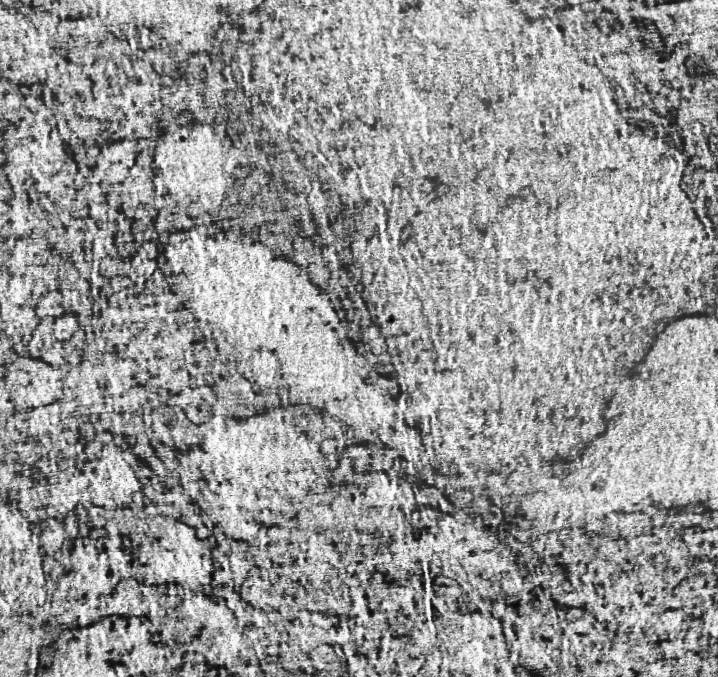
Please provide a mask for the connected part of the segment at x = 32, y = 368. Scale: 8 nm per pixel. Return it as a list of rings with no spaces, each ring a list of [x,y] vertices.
[[[14,354],[4,372],[4,390],[16,410],[42,408],[60,398],[60,372],[28,354]]]

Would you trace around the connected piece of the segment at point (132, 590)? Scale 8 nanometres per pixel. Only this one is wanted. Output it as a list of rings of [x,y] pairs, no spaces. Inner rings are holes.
[[[132,578],[122,580],[110,602],[108,602],[108,612],[112,616],[144,616],[146,614],[146,598],[142,592],[142,586],[138,582],[134,582]]]

